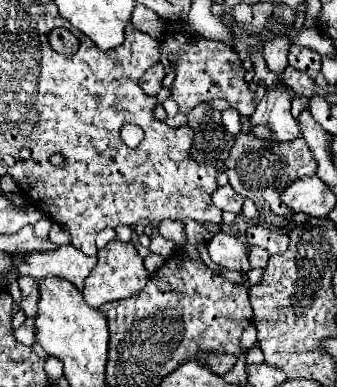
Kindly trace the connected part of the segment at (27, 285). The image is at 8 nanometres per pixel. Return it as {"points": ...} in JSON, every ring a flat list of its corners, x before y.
{"points":[[21,276,19,278,19,288,23,292,21,308,25,310,27,316,35,316,37,314,37,304,39,304,39,280,29,278,29,276]]}

